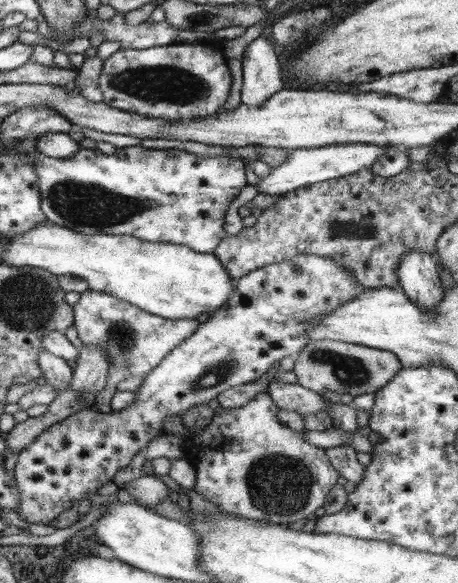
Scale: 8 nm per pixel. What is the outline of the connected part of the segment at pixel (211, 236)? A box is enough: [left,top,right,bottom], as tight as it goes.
[23,144,248,253]

